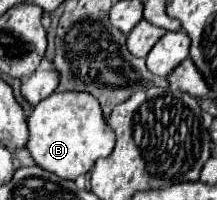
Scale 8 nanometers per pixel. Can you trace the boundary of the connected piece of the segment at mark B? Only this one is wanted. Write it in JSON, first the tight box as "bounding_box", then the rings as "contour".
{"bounding_box":[26,91,116,179],"contour":[[[56,91],[42,99],[28,119],[28,129],[30,139],[26,147],[34,161],[62,179],[76,179],[78,175],[88,173],[98,157],[108,157],[112,153],[116,143],[100,103],[86,91]]]}

